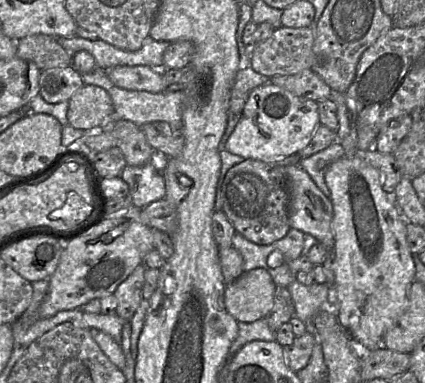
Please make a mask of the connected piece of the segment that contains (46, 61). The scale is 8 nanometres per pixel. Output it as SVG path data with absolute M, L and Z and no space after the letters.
M36 34L19 39L17 43L17 56L23 60L28 60L34 62L37 67L43 71L51 68L68 67L72 65L73 56L71 56L61 45L57 42L56 38L66 38L66 37L51 37L45 34Z

